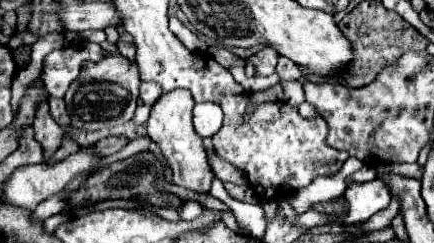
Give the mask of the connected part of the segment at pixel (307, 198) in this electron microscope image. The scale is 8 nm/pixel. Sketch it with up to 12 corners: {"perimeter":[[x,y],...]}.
{"perimeter":[[347,158],[329,178],[315,178],[287,200],[297,214],[345,194],[345,178],[363,166]]}

